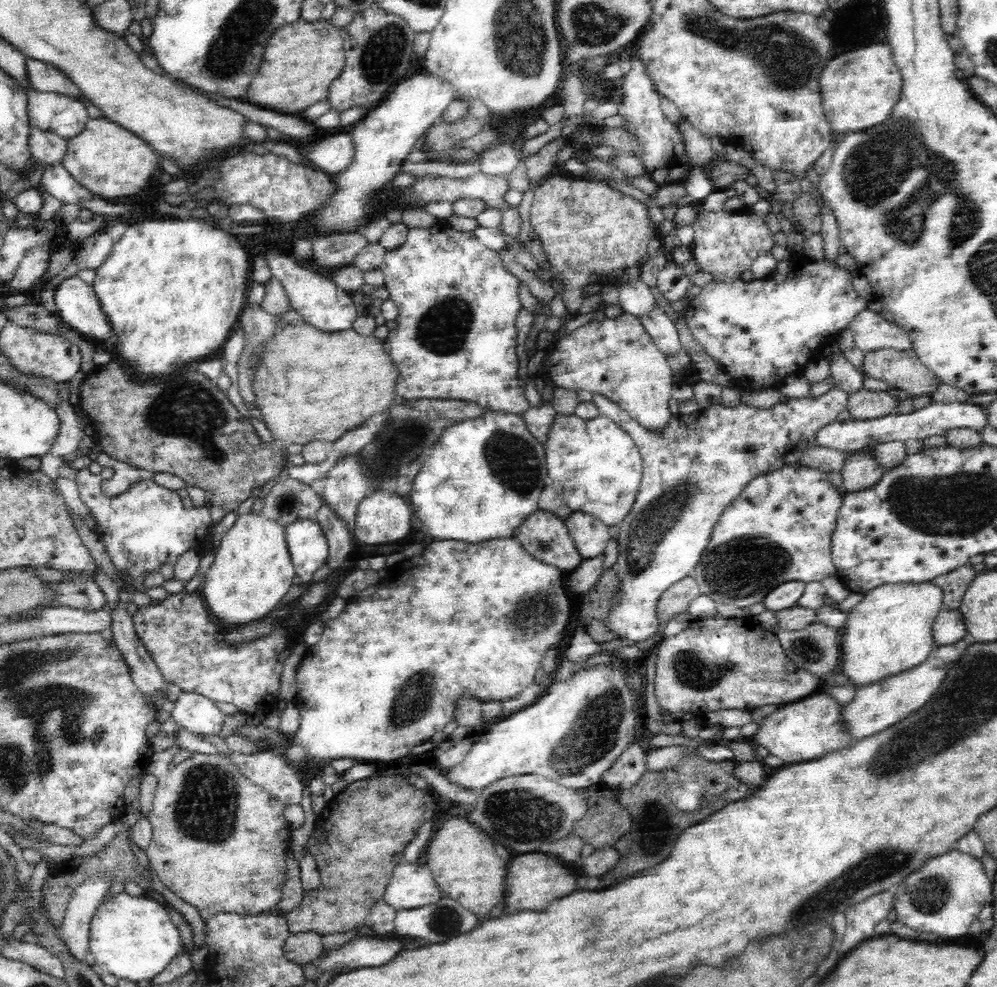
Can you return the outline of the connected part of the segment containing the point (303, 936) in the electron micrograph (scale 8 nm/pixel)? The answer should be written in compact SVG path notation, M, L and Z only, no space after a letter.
M318 932L290 934L283 947L287 959L302 966L312 963L320 956L324 949L323 935Z

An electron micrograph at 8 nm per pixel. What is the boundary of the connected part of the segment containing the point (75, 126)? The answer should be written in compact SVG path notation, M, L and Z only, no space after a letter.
M28 90L27 108L30 126L50 130L69 139L78 136L88 122L88 111L79 99L56 94Z

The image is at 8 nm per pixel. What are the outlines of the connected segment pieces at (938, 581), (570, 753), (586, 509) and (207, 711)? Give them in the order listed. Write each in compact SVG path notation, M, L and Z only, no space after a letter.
M968 564L931 580L943 592L943 608L948 610L960 609L962 598L968 590L970 582L976 578L976 571L977 567Z
M618 654L609 656L610 661L605 664L591 665L588 663L579 666L577 672L574 672L568 680L552 680L552 684L542 694L542 698L534 700L530 706L512 713L508 718L504 718L504 720L499 718L494 721L489 721L487 725L485 725L486 734L482 732L478 733L477 741L474 743L474 746L472 746L472 750L468 752L465 760L455 768L448 769L446 776L448 776L452 782L460 784L460 786L468 786L468 788L476 788L476 790L482 790L482 788L488 786L488 784L492 784L494 780L519 775L541 775L571 789L588 788L588 786L592 786L592 784L600 783L602 781L602 774L612 767L612 764L624 753L624 750L628 748L630 744L636 742L636 724L641 723L639 707L636 702L638 698L627 685L626 672L623 672L622 669L623 660Z
M556 413L550 430L547 433L546 444L544 444L543 447L545 448L545 459L548 476L547 481L560 494L562 494L562 496L564 496L564 500L572 509L572 512L582 511L583 513L595 516L595 518L600 519L608 526L616 526L616 524L619 525L624 520L624 517L628 514L628 512L630 512L630 509L636 500L638 488L640 488L643 460L639 448L634 442L634 439L623 428L620 428L619 425L616 424L613 420L610 420L609 418L606 418L602 415L598 415L592 420L584 420L575 414L566 416Z
M178 691L171 707L171 718L191 734L222 737L225 715L211 700L195 692Z

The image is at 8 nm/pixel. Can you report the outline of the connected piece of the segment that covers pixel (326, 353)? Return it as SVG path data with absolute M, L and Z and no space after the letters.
M306 323L282 327L253 358L250 378L257 407L273 438L286 445L305 445L314 440L331 444L370 416L388 410L396 396L396 368L392 368L392 360L388 360L388 354L382 348L383 343L374 335L358 335L353 328L340 332L322 332Z

